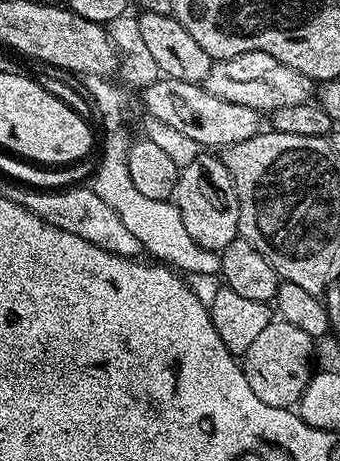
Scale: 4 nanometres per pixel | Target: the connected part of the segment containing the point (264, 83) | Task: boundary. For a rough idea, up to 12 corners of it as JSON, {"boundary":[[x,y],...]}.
{"boundary":[[272,53],[211,62],[220,101],[271,113],[304,105],[315,80]]}

